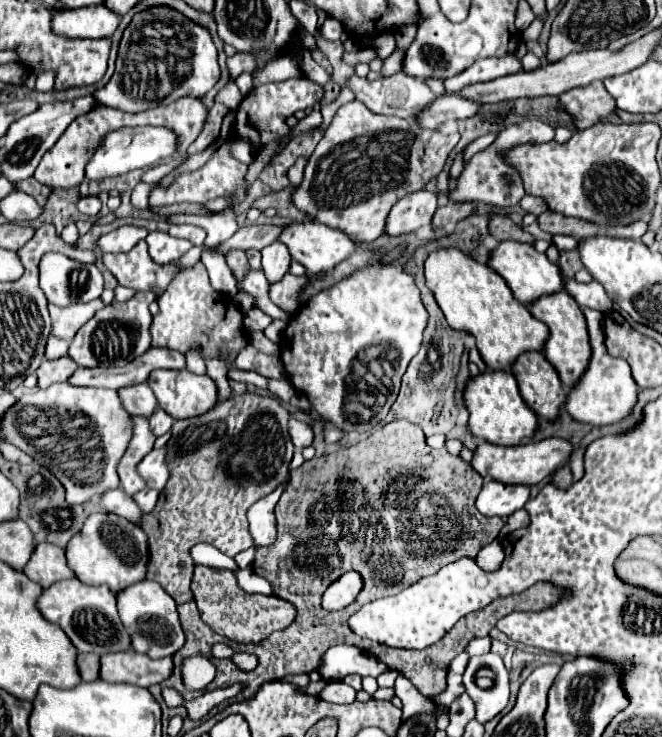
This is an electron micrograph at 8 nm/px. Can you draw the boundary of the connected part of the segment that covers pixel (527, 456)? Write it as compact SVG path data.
M476 439L476 449L470 465L482 477L488 477L500 483L536 485L544 477L560 469L566 463L566 457L570 455L570 451L572 451L572 445L564 439L544 439L538 443L526 443L526 445L514 445L514 447L500 447L500 445L492 445L482 439Z

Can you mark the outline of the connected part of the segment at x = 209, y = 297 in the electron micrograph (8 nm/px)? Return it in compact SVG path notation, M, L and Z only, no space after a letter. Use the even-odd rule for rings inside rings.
M196 263L190 271L172 279L168 289L158 297L160 313L154 315L150 325L152 347L170 347L182 353L196 349L204 359L224 359L234 367L236 355L248 345L248 331L244 327L244 315L236 301L212 289L208 271L202 263Z

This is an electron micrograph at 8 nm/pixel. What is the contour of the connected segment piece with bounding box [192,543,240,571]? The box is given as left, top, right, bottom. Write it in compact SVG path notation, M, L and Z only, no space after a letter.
M202 543L194 545L194 547L192 547L192 557L194 557L194 563L198 563L198 565L224 567L224 569L230 569L230 571L238 571L238 569L240 569L234 559L230 559L230 557L226 557L226 555L222 555L222 553L218 553L216 547L206 545L206 543L204 543L204 545L202 545Z

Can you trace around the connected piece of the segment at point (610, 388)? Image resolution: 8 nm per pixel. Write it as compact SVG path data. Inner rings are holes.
M584 309L586 325L588 325L588 335L590 335L590 347L592 347L592 357L588 363L588 369L582 373L582 379L568 391L564 409L572 415L572 419L588 425L610 425L622 421L634 407L636 403L636 393L638 385L632 379L630 365L624 359L616 359L608 355L604 347L604 331L602 331L602 313L594 309Z

